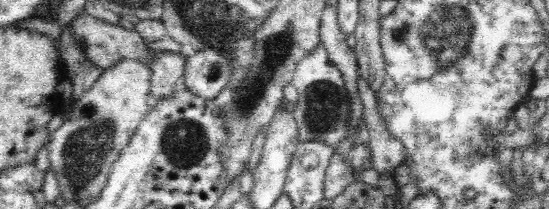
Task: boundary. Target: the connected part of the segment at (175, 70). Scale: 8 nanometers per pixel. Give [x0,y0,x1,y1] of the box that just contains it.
[149,50,186,106]

